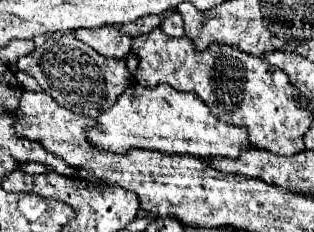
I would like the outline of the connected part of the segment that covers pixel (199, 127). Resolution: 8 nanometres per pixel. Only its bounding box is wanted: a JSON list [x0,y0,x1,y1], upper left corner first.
[88,84,250,158]

